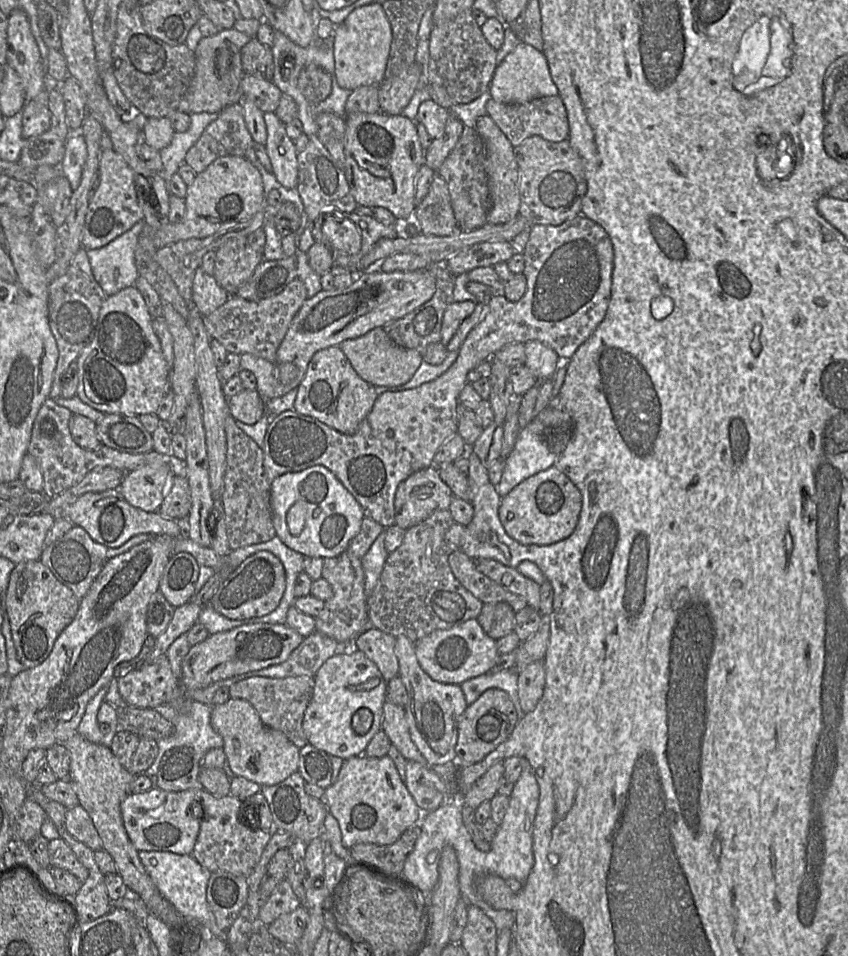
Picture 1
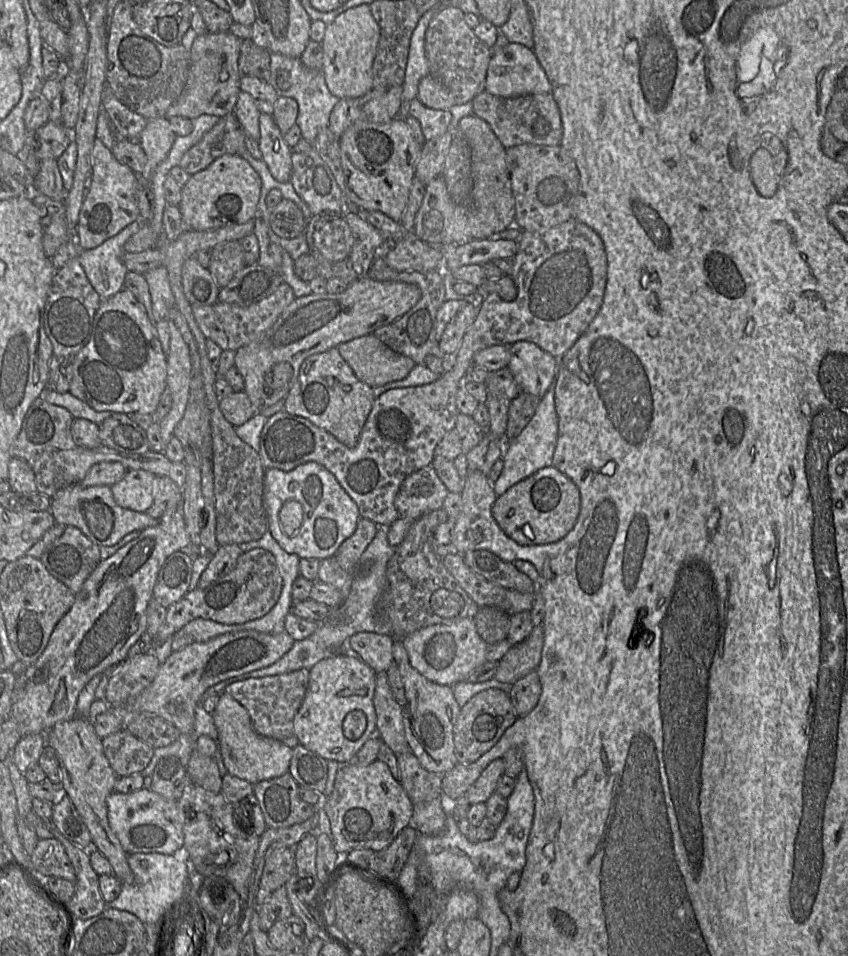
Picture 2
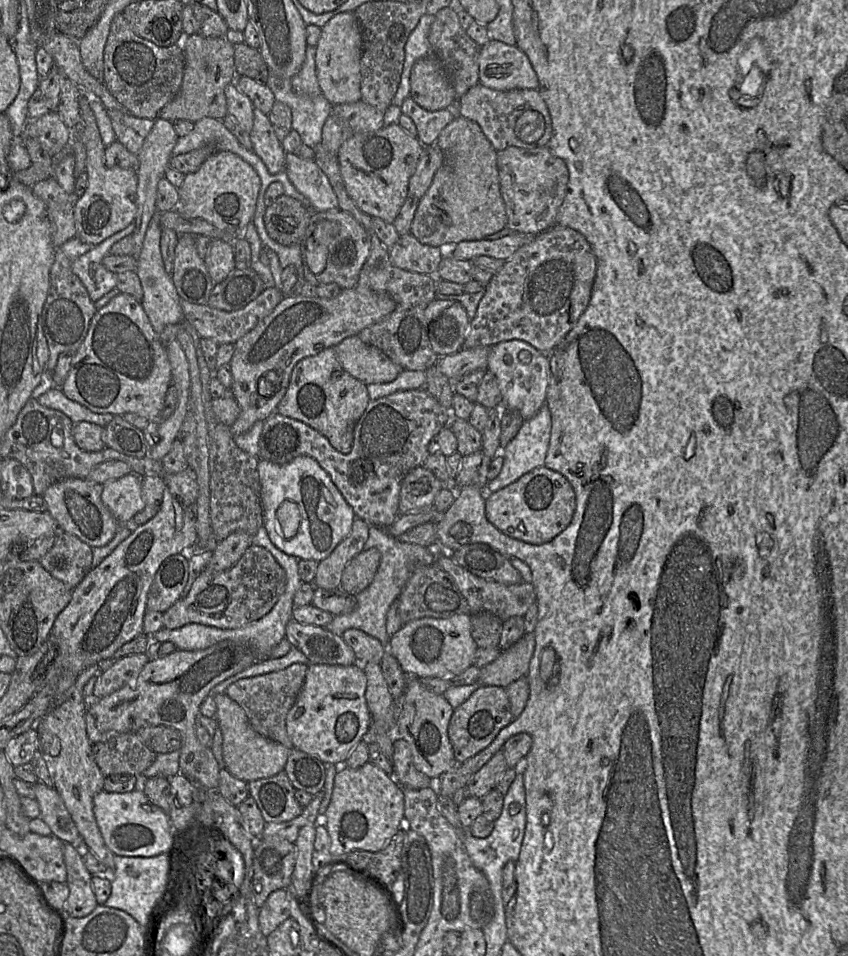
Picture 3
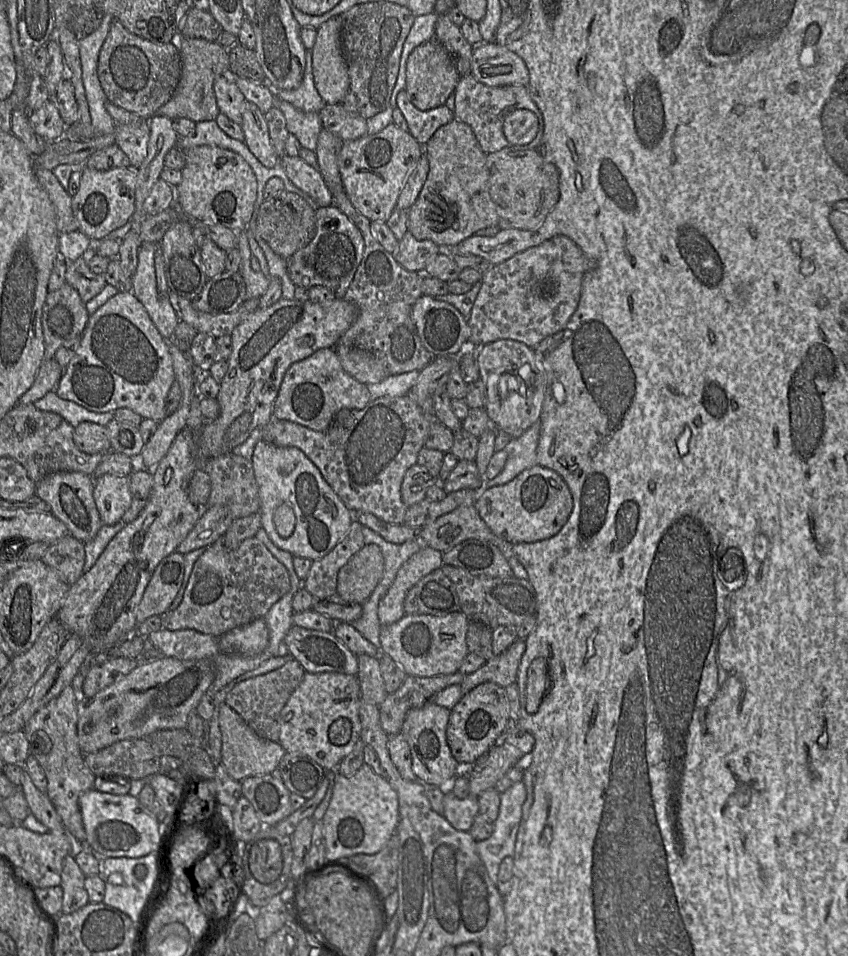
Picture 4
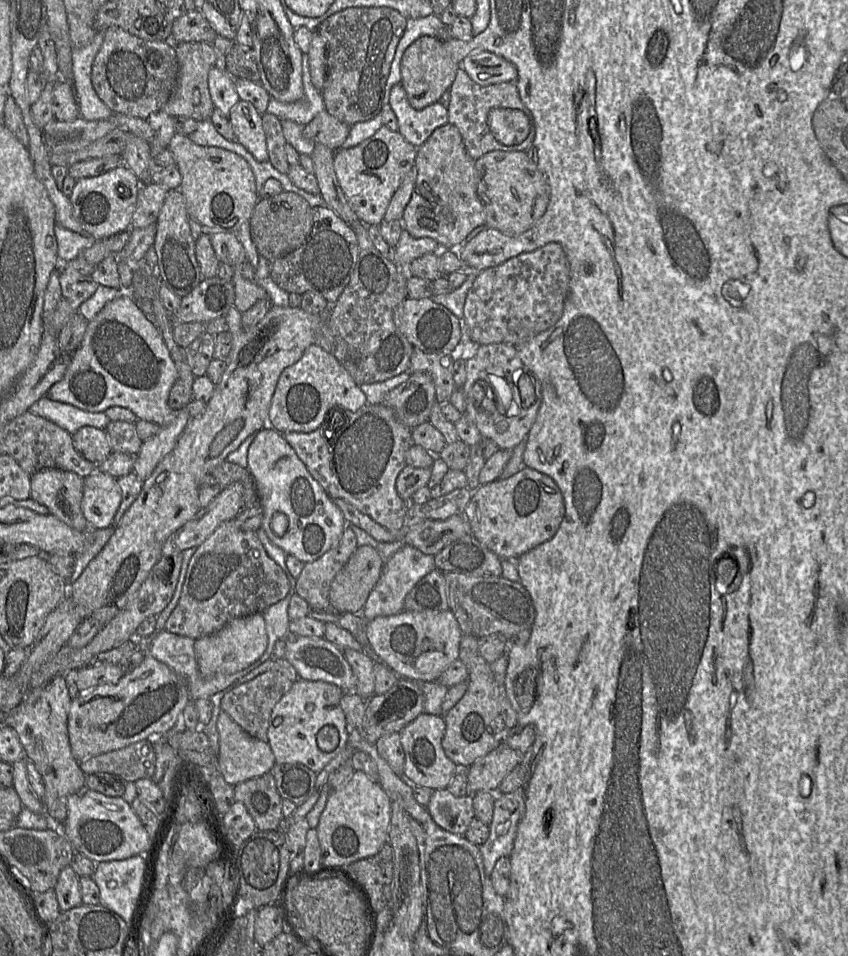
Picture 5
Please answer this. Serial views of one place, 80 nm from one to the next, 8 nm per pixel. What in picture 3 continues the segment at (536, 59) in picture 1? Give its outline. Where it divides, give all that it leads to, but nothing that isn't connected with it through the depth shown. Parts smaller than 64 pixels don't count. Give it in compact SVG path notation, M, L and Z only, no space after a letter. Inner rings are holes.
M489 41L479 53L479 83L499 91L539 89L538 76L516 45Z

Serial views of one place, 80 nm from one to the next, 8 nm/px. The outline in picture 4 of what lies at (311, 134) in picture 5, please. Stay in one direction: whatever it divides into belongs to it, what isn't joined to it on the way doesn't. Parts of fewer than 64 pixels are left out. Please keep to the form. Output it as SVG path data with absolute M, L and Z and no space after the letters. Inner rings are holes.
M325 104L319 114L323 128L345 142L367 134L367 119L349 113L341 104Z

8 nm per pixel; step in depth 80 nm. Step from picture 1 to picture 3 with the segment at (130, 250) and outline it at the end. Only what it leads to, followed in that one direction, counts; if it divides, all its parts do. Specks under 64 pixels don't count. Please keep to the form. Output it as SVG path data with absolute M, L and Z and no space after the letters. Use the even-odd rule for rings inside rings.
M132 222L96 246L84 243L75 236L57 249L72 260L70 269L81 280L93 302L117 288L117 273L106 269L102 260L110 254L113 244L131 235L134 229L135 223Z

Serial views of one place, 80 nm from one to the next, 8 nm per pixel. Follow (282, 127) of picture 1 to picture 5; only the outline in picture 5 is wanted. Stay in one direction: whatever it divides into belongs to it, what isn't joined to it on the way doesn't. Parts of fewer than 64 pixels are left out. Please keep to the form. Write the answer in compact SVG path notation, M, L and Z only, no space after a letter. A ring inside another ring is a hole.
M240 100L231 109L228 119L235 133L236 141L242 144L259 162L269 159L262 115L254 105Z

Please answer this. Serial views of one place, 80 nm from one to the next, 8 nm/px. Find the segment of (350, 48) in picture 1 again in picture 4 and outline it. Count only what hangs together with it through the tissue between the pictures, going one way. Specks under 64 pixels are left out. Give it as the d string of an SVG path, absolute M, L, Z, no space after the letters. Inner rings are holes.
M334 16L317 29L312 48L315 87L326 104L341 104L348 93L350 79L342 46L343 21Z

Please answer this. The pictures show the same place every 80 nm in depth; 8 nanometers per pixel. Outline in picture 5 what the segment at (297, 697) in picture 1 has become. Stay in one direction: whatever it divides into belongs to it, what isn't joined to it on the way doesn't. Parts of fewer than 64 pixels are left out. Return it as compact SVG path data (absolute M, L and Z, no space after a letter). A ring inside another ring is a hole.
M285 657L274 658L267 671L226 693L221 700L221 709L251 736L267 742L267 730L272 710L298 678L296 669Z

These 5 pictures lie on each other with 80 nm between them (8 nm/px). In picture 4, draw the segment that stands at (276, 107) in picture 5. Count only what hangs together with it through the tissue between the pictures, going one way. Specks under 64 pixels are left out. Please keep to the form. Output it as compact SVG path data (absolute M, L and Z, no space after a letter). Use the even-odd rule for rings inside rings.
M312 49L306 50L302 82L295 90L277 91L277 97L306 112L320 112L326 102L318 93L313 77Z

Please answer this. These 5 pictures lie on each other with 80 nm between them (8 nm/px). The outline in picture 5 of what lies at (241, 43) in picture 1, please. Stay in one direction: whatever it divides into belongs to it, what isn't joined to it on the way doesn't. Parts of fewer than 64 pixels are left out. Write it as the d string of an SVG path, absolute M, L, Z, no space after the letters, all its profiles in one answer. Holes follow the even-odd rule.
M184 42L175 45L178 60L177 83L172 96L161 110L172 117L183 116L197 122L209 120L215 106L209 91L208 74L213 67L221 64L222 58L210 43Z

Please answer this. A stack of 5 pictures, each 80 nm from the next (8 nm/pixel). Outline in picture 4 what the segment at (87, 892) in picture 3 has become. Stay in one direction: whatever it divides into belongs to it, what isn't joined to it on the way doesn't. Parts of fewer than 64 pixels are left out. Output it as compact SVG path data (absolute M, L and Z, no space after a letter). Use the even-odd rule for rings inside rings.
M67 855L63 860L60 886L63 890L62 913L70 914L89 903L85 889L85 874L75 861L74 855Z

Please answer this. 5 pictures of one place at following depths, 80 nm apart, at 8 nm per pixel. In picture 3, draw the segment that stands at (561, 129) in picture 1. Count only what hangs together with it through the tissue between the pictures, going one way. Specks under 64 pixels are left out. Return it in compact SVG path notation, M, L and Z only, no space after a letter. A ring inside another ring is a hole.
M478 83L458 98L458 103L460 116L476 122L497 152L508 147L546 147L552 137L550 113L538 90L499 91Z

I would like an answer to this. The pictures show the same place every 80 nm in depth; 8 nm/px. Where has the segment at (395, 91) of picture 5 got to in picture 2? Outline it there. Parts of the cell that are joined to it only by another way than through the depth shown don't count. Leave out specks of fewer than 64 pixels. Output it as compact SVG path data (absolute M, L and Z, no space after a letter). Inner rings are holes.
M414 99L410 101L409 115L419 121L426 141L450 130L452 115L449 110L431 109L424 106L418 99Z

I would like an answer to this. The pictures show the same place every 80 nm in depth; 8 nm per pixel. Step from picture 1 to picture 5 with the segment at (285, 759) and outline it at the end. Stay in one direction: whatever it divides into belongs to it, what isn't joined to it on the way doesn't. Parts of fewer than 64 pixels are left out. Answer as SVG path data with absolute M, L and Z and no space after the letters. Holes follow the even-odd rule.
M222 709L217 719L217 729L220 743L217 768L227 783L234 786L240 782L255 778L271 771L276 764L269 743L251 736Z

